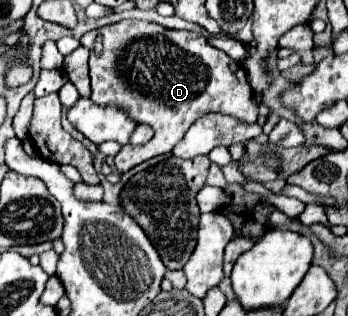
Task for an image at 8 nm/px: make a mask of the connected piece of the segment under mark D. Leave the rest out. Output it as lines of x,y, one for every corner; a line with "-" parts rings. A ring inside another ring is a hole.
125,19
125,21
113,23
113,25
101,27
101,29
87,31
81,37
81,45
85,45
87,49
93,49
93,39
99,33
105,37
105,43
103,43
101,55
95,55
91,51
91,57
89,57
91,101
97,105
117,105
119,109
129,113
129,117
133,117
133,121
145,123
145,125
153,127
153,131
155,131
153,139
145,147
127,147
127,145
121,147
121,151
115,155
115,169
119,173
125,173
131,167
135,167
151,157
169,153
183,139
187,129
205,113
223,113
223,115
235,117
243,123
257,121
257,105
251,103
253,91
249,89
245,69
237,61
233,61
227,53
207,45
207,39
203,35
191,33
191,31
167,29
157,23

